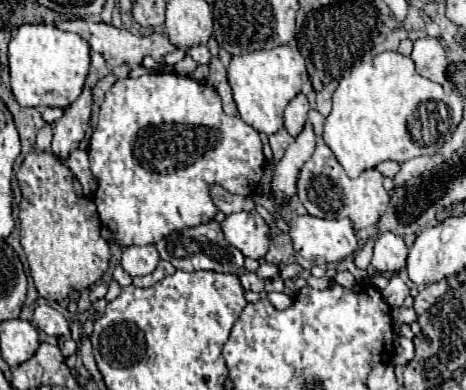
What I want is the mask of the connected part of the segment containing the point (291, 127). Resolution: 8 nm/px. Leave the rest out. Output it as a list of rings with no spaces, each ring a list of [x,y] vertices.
[[[298,93],[288,103],[286,113],[284,113],[284,127],[292,137],[296,137],[302,131],[302,127],[306,123],[306,117],[308,117],[308,109],[310,109],[310,105],[308,105],[308,99],[306,99],[304,93]]]

